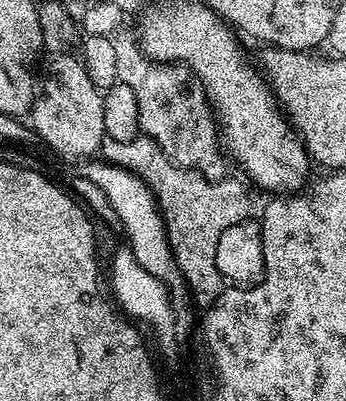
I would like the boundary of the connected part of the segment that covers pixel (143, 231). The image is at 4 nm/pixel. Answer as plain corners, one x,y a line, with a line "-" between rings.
91,159
82,165
84,165
81,169
82,175
105,195
121,221
121,225
129,237
128,246
137,259
138,265
163,282
172,298
179,300
181,296
179,287
186,286
185,279
170,247
168,235
164,230
163,216
158,210
152,190
138,175
106,161

